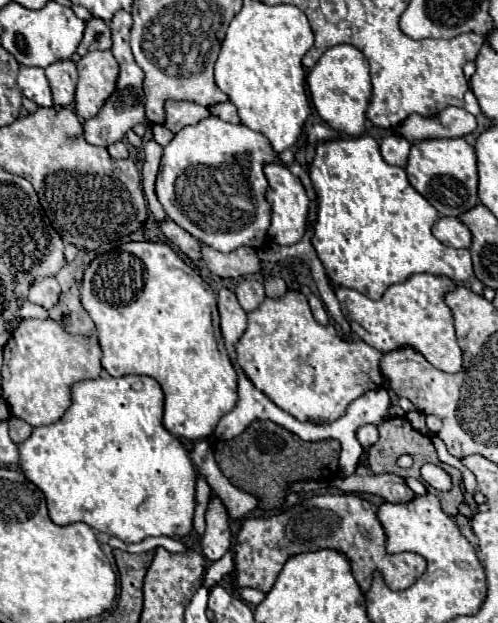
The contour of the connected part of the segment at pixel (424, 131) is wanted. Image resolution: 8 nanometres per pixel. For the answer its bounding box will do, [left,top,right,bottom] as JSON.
[395,108,477,140]

